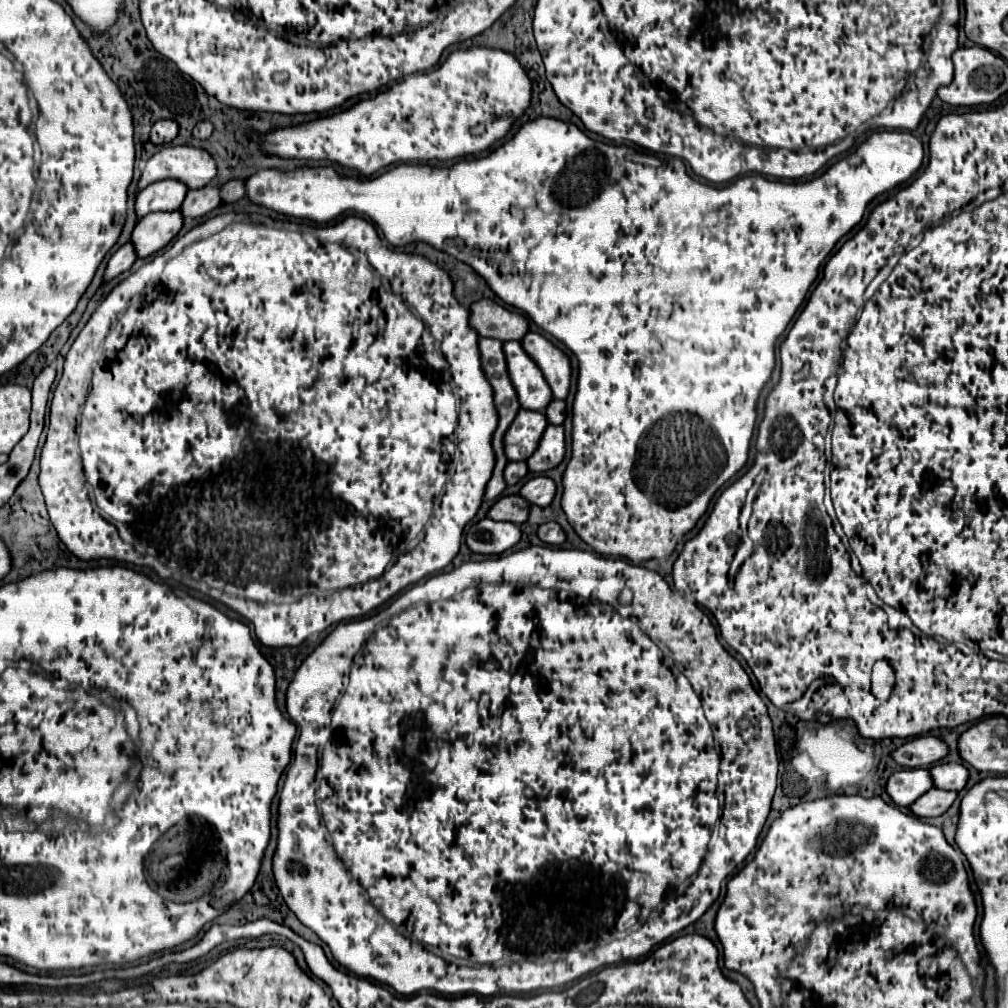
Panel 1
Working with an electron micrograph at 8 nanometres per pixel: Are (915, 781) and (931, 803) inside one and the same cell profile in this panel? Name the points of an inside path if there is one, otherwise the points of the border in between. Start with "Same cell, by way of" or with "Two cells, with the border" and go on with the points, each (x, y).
Two cells, with the border (907, 810), (915, 801), (917, 801), (917, 799), (920, 799), (924, 794), (926, 794), (927, 791), (930, 791), (933, 787)

